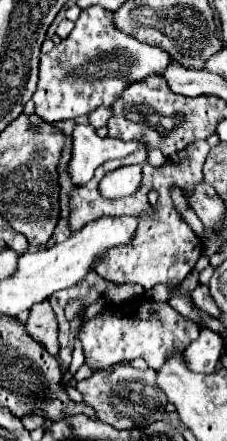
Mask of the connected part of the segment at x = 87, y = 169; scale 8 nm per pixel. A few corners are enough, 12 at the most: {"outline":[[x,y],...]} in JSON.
{"outline":[[76,124],[68,176],[74,186],[92,180],[112,158],[144,148],[140,142],[100,138]]}

